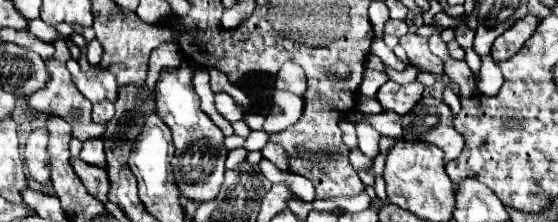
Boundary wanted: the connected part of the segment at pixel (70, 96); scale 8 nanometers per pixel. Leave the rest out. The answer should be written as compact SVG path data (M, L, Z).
M61 38L61 40L55 40L51 42L53 48L55 48L55 54L49 58L49 74L51 74L51 80L47 82L45 88L33 92L31 96L27 96L27 104L31 110L35 112L43 112L43 114L57 114L61 116L63 120L67 120L73 128L73 136L77 136L79 140L85 140L85 138L99 138L103 136L105 132L105 126L97 126L91 118L91 102L77 90L77 86L73 84L71 80L71 74L67 72L65 68L65 62L71 58L71 52L69 52L69 46L67 42Z

